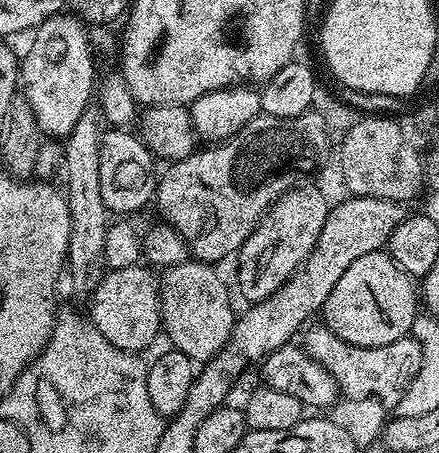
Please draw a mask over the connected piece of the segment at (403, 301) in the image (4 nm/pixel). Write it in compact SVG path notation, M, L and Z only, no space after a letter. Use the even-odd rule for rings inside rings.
M377 250L368 256L360 256L360 260L352 260L352 264L348 264L348 272L344 272L340 280L336 280L336 288L332 288L332 296L328 296L328 300L322 305L320 318L332 333L340 336L340 340L360 348L380 348L411 333L410 325L418 314L418 306L420 310L420 298L416 293L415 279L405 274L391 260L389 253Z

